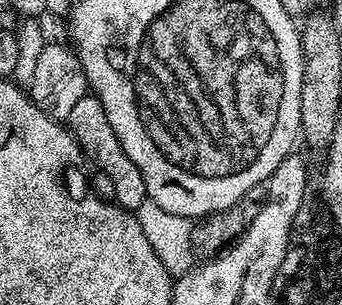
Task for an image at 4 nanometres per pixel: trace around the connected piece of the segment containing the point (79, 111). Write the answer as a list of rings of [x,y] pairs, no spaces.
[[[86,92],[83,100],[71,108],[67,119],[67,128],[73,134],[73,139],[81,145],[84,157],[89,158],[113,181],[113,190],[117,205],[124,210],[136,212],[139,204],[143,204],[149,198],[147,184],[143,184],[143,172],[135,168],[135,163],[127,152],[123,152],[123,144],[119,144],[119,136],[115,136],[115,131],[107,120],[107,112],[103,112],[103,104],[91,92]]]

